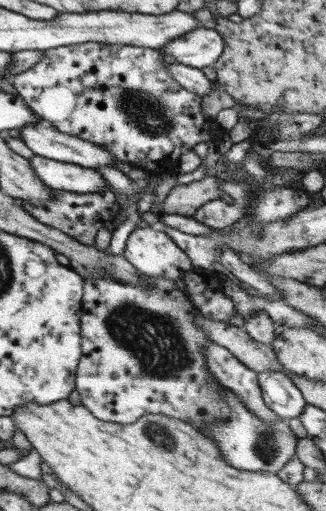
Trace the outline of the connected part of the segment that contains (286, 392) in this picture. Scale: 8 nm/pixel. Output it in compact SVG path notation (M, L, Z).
M262 372L257 379L264 402L281 419L295 419L304 412L305 398L285 373Z

